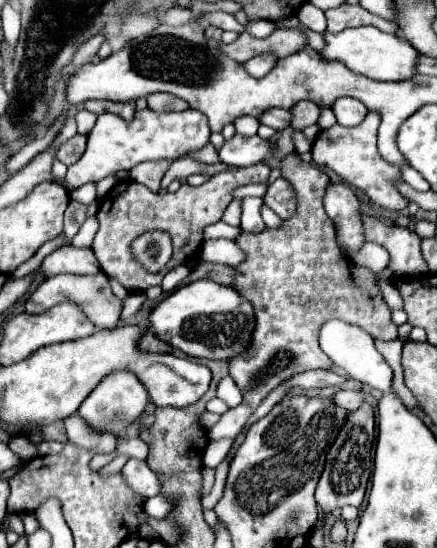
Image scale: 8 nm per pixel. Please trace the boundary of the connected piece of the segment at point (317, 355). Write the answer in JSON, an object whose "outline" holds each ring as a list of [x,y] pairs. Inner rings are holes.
{"outline":[[[289,153],[281,159],[283,177],[291,179],[297,191],[297,215],[283,221],[279,229],[265,229],[259,235],[243,233],[237,243],[247,251],[245,263],[237,267],[235,289],[253,303],[257,327],[251,347],[229,361],[229,375],[243,393],[243,403],[221,415],[219,423],[207,433],[213,441],[237,437],[249,415],[259,403],[285,379],[309,369],[331,369],[331,359],[319,347],[319,323],[323,319],[343,319],[365,327],[375,339],[395,339],[397,325],[391,321],[391,311],[379,291],[379,281],[393,279],[385,269],[379,277],[363,267],[347,261],[335,243],[335,227],[323,209],[323,195],[329,185],[327,173],[303,161],[299,153]]]}

